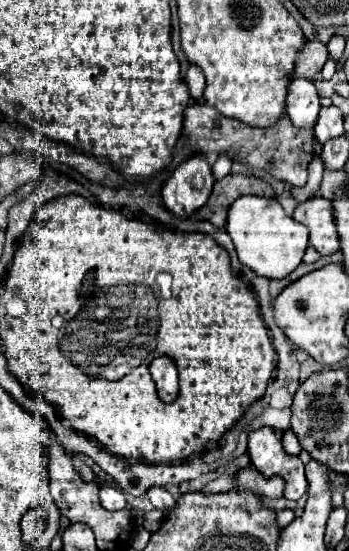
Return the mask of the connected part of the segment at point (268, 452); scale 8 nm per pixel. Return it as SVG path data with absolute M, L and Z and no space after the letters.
M262 426L248 434L248 454L250 462L264 476L282 476L286 480L286 498L298 500L306 490L308 482L304 476L304 464L298 456L290 456L284 452L280 434Z

